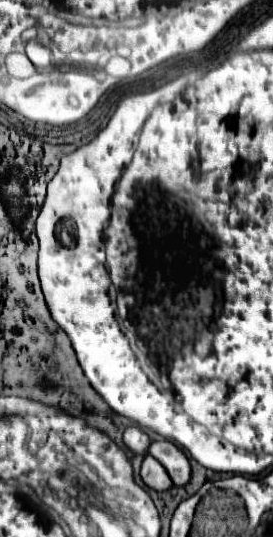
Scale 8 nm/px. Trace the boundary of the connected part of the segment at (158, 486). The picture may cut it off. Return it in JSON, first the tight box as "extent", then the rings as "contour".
{"extent":[141,454,173,492],"contour":[[[149,454],[145,456],[143,466],[141,466],[141,478],[149,488],[153,488],[157,492],[167,492],[173,488],[173,482],[171,482],[167,470]]]}

